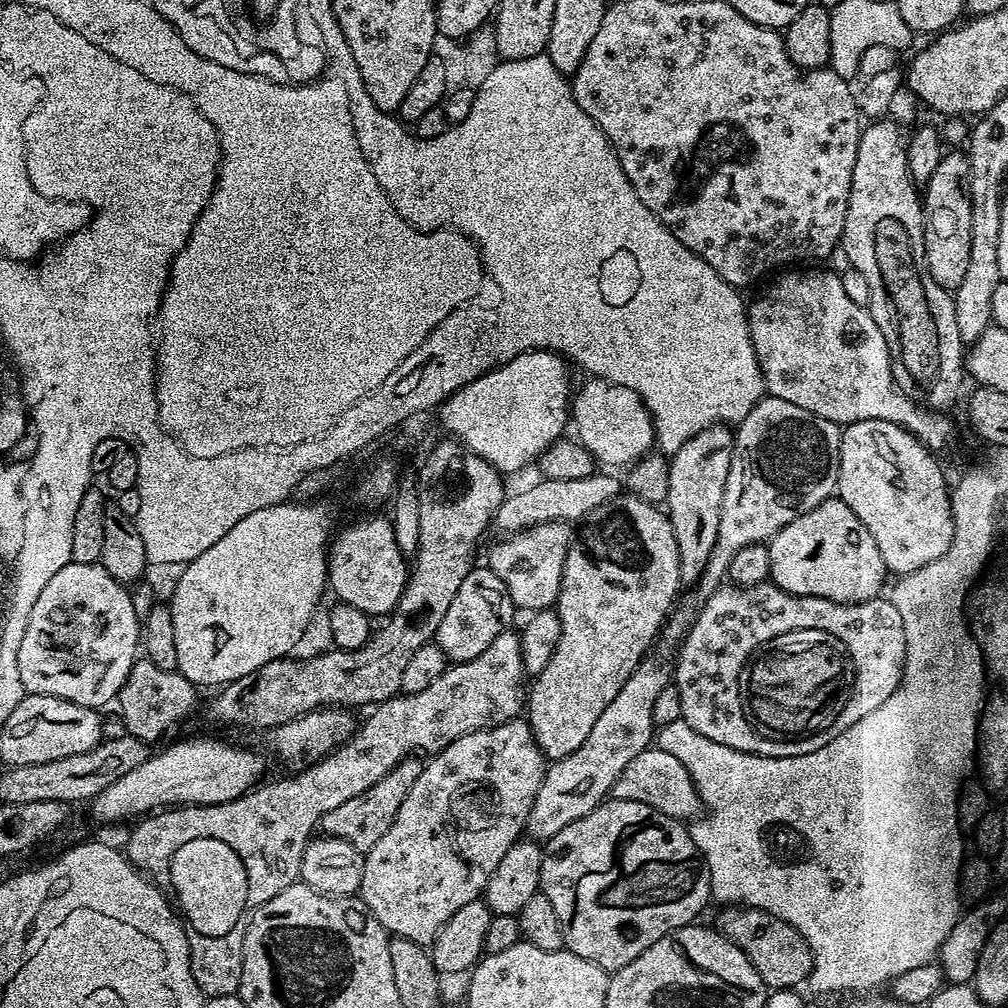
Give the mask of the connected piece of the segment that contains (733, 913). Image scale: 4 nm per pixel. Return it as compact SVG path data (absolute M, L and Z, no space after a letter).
M728 906L723 909L719 927L728 939L734 941L738 947L750 958L754 970L772 990L792 990L803 980L807 981L812 974L812 951L808 943L784 920L771 916L757 908L747 906Z

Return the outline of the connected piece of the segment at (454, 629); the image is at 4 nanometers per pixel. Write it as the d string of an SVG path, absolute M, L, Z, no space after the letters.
M487 566L473 567L462 586L458 586L458 594L454 594L454 602L450 602L450 610L446 610L446 618L442 618L434 642L449 661L476 660L478 654L482 654L486 646L490 646L490 642L511 625L508 623L512 620L512 612L514 605L502 578Z

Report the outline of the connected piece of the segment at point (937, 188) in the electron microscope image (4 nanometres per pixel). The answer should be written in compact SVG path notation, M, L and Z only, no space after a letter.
M952 150L944 154L934 170L933 177L922 192L924 206L924 265L928 268L930 278L938 282L938 286L954 290L962 282L966 274L966 265L970 262L970 214L972 199L968 196L968 179L970 166L967 155L960 150Z

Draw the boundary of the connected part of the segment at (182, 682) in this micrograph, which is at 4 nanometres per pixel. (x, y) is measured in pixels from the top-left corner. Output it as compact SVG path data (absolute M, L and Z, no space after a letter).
M137 658L118 697L120 712L124 715L123 731L145 742L162 739L179 720L191 714L196 704L196 688L197 685L187 680L183 672L158 670L154 662Z

